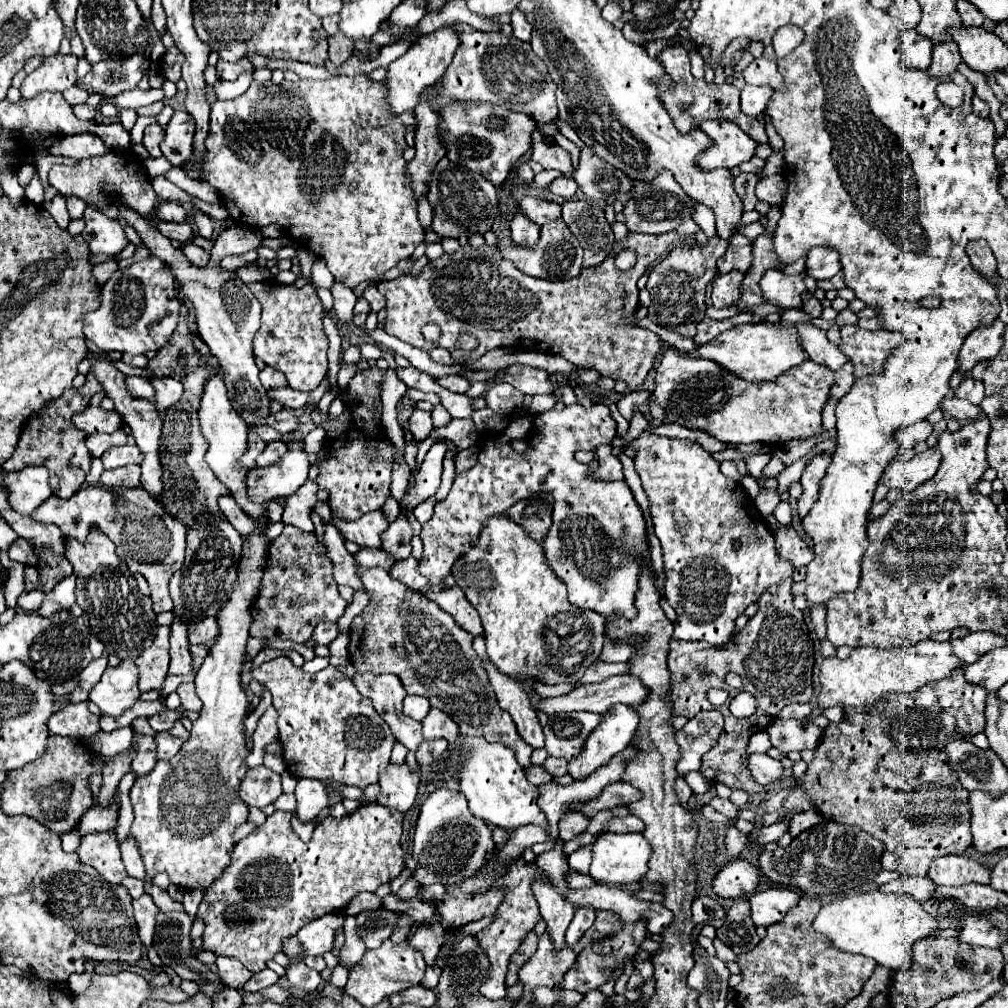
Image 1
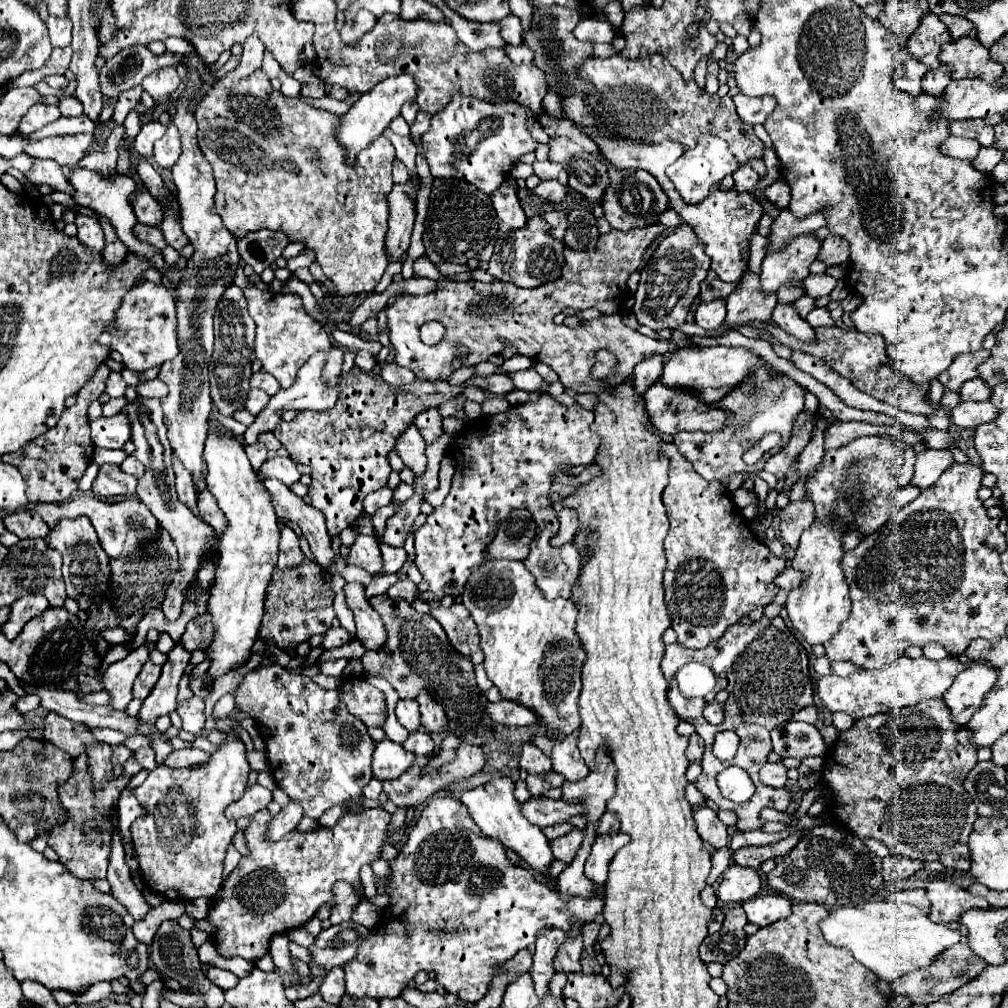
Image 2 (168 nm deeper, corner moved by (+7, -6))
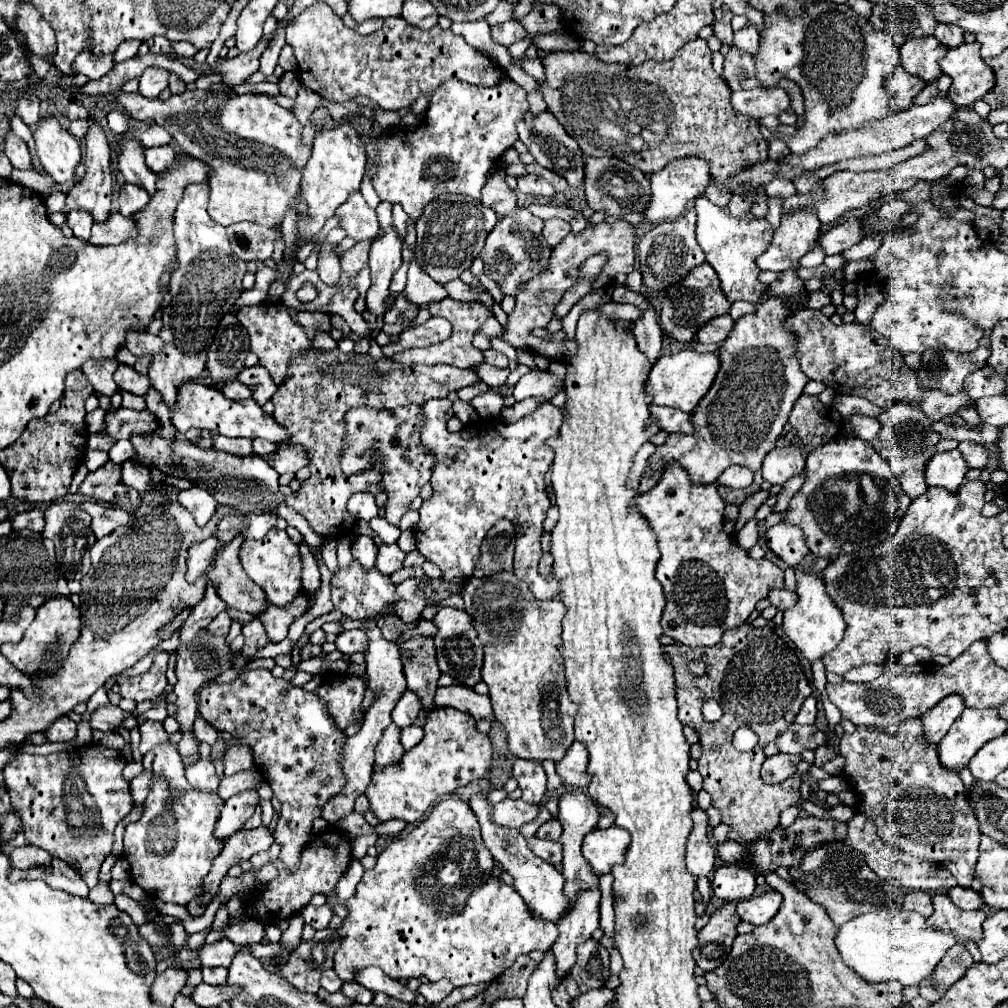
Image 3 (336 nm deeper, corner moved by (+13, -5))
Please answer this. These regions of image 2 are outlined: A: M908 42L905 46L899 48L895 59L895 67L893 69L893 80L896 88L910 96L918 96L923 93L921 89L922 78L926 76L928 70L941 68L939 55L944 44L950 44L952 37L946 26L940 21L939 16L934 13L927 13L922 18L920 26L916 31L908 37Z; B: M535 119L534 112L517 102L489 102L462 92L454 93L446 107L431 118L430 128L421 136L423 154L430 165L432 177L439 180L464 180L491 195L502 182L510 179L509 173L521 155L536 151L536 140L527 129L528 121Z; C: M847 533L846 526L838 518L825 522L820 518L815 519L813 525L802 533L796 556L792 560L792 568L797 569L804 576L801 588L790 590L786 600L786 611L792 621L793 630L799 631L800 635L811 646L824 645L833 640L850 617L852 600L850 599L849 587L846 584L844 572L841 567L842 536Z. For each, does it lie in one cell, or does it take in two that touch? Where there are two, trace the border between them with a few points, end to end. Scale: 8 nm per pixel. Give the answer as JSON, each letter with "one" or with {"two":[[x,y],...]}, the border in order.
{"A":{"two":[[905,46],[906,50],[928,69]]},"B":"one","C":"one"}

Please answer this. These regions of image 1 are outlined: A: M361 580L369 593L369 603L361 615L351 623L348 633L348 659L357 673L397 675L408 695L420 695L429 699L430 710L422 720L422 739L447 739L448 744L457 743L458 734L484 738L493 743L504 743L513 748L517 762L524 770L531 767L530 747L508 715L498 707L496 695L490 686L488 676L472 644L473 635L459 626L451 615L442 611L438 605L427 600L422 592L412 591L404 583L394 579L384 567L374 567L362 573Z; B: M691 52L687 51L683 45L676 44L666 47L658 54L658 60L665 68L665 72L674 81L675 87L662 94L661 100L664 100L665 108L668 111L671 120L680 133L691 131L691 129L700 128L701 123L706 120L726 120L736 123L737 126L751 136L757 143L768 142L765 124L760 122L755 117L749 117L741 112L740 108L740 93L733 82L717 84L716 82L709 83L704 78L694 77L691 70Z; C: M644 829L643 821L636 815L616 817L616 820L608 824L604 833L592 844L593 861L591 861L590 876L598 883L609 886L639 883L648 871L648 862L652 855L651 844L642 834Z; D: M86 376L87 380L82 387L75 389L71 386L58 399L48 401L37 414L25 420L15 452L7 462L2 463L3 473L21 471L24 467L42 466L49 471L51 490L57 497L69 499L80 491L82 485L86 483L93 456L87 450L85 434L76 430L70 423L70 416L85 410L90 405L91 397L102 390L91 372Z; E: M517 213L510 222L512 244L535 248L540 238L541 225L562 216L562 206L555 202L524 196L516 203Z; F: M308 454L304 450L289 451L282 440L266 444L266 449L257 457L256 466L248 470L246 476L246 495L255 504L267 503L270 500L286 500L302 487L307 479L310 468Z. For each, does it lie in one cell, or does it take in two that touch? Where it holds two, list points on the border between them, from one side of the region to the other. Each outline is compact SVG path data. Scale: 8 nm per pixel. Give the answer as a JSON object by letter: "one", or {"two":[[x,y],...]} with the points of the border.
{"A":{"two":[[430,708],[434,707],[442,710],[456,724],[459,733]]},"B":"one","C":{"two":[[605,831],[636,831],[641,833]]},"D":"one","E":{"two":[[517,213],[523,214],[532,222],[540,225]]},"F":{"two":[[287,449],[277,462],[267,466],[255,466]]}}

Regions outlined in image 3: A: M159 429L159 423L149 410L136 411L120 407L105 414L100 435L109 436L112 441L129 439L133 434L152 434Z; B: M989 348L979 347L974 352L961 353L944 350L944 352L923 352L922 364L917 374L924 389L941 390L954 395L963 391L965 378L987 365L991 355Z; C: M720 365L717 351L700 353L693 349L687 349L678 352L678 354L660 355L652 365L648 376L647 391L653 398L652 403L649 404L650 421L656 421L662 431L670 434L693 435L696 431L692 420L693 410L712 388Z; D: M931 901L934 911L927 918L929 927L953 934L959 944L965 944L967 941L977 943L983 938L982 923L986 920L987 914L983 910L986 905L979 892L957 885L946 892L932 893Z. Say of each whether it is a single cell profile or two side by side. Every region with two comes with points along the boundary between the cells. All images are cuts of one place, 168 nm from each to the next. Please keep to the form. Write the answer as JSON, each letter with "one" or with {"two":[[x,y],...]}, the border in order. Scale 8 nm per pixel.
{"A":"one","B":"one","C":{"two":[[652,403],[669,405],[681,411],[692,413]]},"D":{"two":[[946,892],[961,909],[974,910],[983,908]]}}

